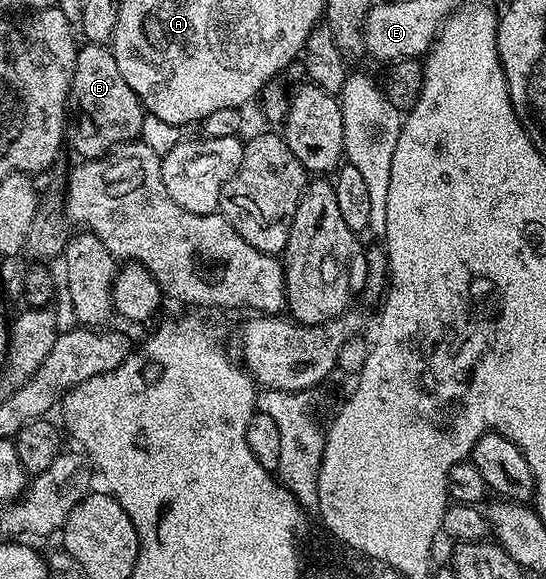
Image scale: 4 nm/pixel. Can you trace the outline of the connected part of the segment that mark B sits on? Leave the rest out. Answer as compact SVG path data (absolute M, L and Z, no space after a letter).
M84 43L79 48L71 79L69 123L65 128L69 148L71 144L72 150L83 160L98 160L114 152L120 144L138 141L144 115L143 104L139 96L133 94L129 82L125 82L114 51L106 44Z

